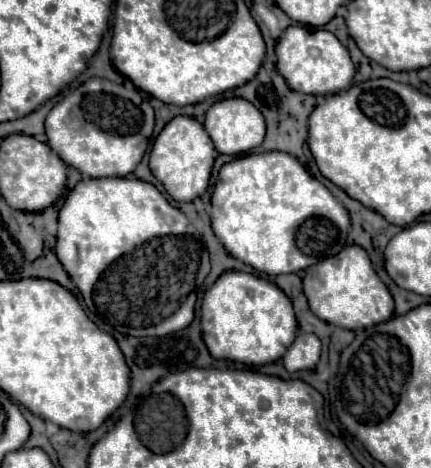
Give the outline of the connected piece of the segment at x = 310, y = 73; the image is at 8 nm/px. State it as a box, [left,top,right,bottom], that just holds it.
[277,26,355,94]

